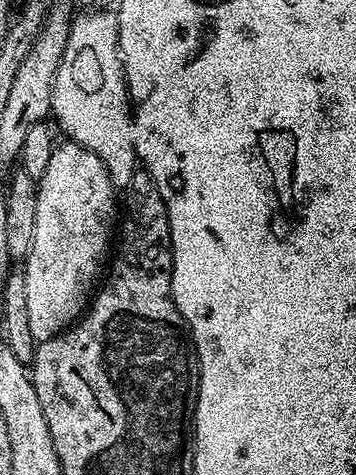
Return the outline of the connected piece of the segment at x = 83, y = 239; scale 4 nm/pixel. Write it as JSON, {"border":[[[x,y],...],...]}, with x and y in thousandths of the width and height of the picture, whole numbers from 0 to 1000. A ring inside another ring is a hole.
{"border":[[[197,297],[169,299],[157,307],[149,331],[138,331],[126,364],[104,379],[98,413],[110,472],[104,482],[93,482],[93,516],[76,526],[70,547],[81,617],[81,701],[101,724],[169,705],[242,657],[317,520],[317,488],[329,478],[323,411],[329,398],[312,387],[301,352],[284,331],[272,331],[272,322],[239,314],[225,301]]]}

